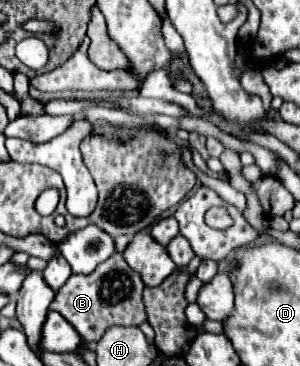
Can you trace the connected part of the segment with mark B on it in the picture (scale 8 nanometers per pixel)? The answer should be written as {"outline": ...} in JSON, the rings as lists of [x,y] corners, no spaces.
{"outline":[[[116,252],[108,260],[104,260],[92,274],[72,274],[56,292],[50,310],[60,312],[82,336],[82,340],[98,340],[102,338],[106,328],[114,324],[140,326],[142,322],[146,322],[142,290],[144,282],[140,274],[126,264],[122,254]]]}

